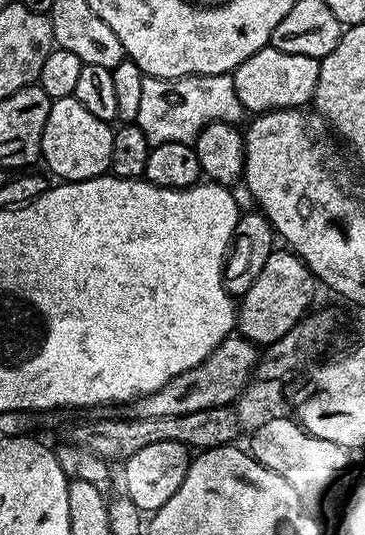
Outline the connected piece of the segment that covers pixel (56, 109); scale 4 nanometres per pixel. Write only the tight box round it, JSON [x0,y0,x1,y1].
[42,98,112,183]

